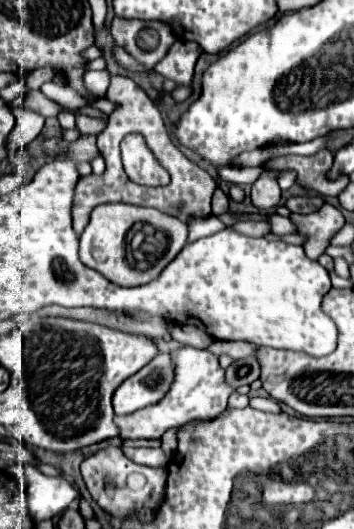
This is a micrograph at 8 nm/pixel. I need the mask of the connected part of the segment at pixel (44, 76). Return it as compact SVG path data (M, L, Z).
M44 68L44 70L34 70L32 74L28 74L28 76L26 76L26 84L28 84L28 88L38 90L44 82L52 80L52 78L54 78L54 74L56 74L56 70L50 70L50 68Z

